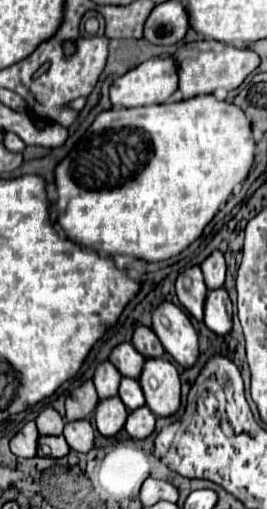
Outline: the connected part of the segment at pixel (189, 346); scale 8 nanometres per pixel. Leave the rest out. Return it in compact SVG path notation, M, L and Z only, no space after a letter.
M162 301L152 313L152 331L158 335L162 347L182 365L190 367L198 359L198 335L178 305Z

